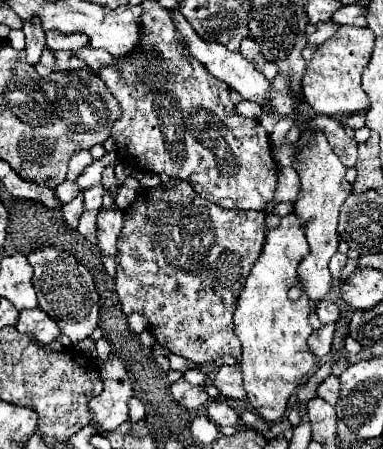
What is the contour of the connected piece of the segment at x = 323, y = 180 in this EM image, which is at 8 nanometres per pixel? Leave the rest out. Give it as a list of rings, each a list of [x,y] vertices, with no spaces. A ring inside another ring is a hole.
[[[294,109],[294,115],[296,115],[298,129],[300,129],[300,137],[294,143],[294,147],[298,151],[294,155],[294,169],[300,177],[300,193],[294,203],[294,211],[302,219],[306,239],[310,243],[310,253],[298,267],[302,285],[292,287],[288,291],[288,295],[290,295],[290,299],[300,299],[302,291],[306,291],[310,301],[318,301],[318,299],[324,299],[324,295],[330,291],[332,277],[328,271],[328,261],[338,249],[338,231],[336,231],[338,213],[340,213],[342,203],[346,201],[346,197],[352,191],[352,185],[346,181],[346,167],[340,163],[336,153],[330,149],[324,133],[320,129],[310,127],[310,121],[298,109]],[[310,133],[314,133],[312,139],[308,139]]]

